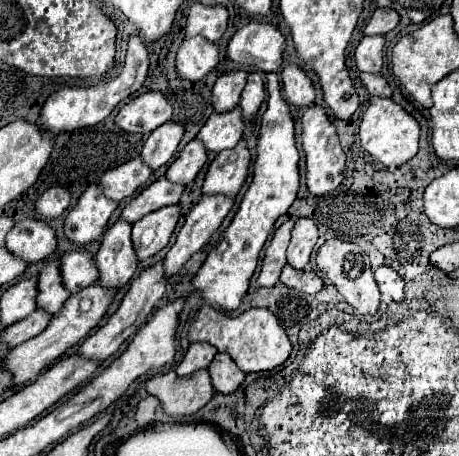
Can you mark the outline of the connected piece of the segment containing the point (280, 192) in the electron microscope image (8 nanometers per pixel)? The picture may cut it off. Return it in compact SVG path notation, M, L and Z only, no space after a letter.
M267 74L269 104L261 118L261 128L257 136L257 158L253 164L253 180L245 192L237 214L225 230L227 250L223 254L211 252L201 264L199 272L193 276L191 286L207 304L213 304L221 310L237 310L243 294L249 290L249 280L257 268L259 252L269 236L269 230L281 214L289 210L299 190L299 152L295 146L295 128L289 114L287 102L281 98L277 74Z

